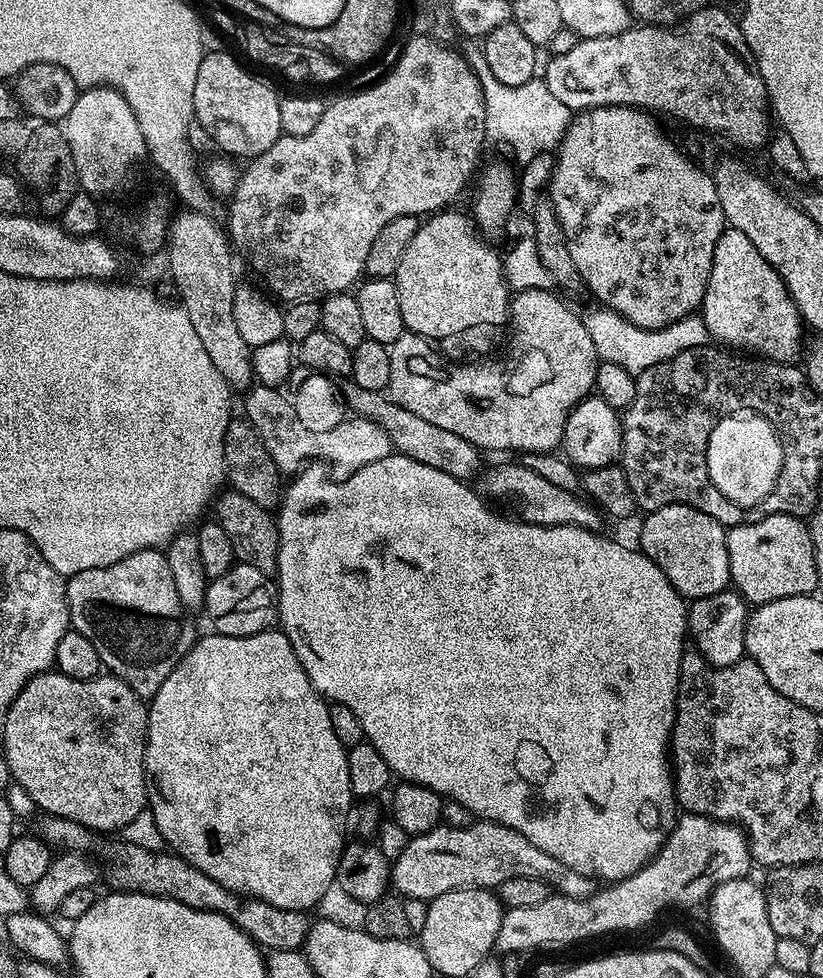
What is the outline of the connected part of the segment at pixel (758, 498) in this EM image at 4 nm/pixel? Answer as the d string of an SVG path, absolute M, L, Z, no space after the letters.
M739 412L722 416L709 429L707 442L708 477L723 497L739 508L759 507L771 494L784 465L784 445L776 428L756 413Z

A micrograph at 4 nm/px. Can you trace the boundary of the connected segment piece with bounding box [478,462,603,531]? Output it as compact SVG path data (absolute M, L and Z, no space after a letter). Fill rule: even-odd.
M523 463L504 464L496 468L485 467L479 473L478 483L480 482L479 491L485 497L493 498L500 492L500 486L506 488L518 488L518 494L524 502L523 512L520 513L521 519L525 523L534 525L574 525L582 529L599 531L601 529L602 514L596 506L587 502L575 492L559 489L552 482L542 478L540 474L534 473Z

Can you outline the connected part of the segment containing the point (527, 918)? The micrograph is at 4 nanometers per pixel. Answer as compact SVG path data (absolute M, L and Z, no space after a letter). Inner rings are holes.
M706 816L681 817L675 821L673 832L667 833L656 856L633 876L609 883L585 900L549 894L538 906L507 909L496 948L507 953L539 944L576 944L607 932L632 932L646 927L667 904L707 901L713 888L749 875L748 867L753 867L754 861L748 851L748 837L737 825Z

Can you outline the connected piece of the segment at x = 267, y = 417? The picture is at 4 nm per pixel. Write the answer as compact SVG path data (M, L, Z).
M257 383L247 389L246 395L243 415L252 423L254 430L258 430L262 446L266 446L281 473L296 474L309 462L319 462L330 469L336 480L348 480L370 462L378 462L394 452L386 430L372 420L353 415L352 420L333 423L330 430L314 430L297 416L283 391Z

